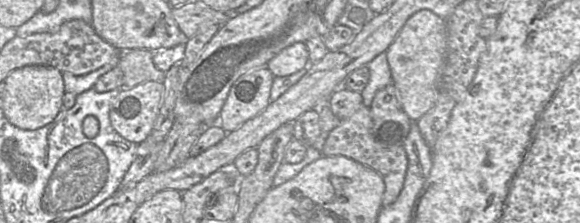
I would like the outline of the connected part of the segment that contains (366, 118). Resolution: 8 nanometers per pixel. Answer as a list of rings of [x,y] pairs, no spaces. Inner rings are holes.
[[[340,87],[328,98],[328,105],[334,115],[341,120],[341,123],[329,133],[322,154],[345,156],[378,172],[385,183],[382,205],[387,207],[393,204],[402,191],[408,168],[408,157],[404,144],[389,146],[376,141],[372,133],[370,107],[363,104],[361,93]]]

